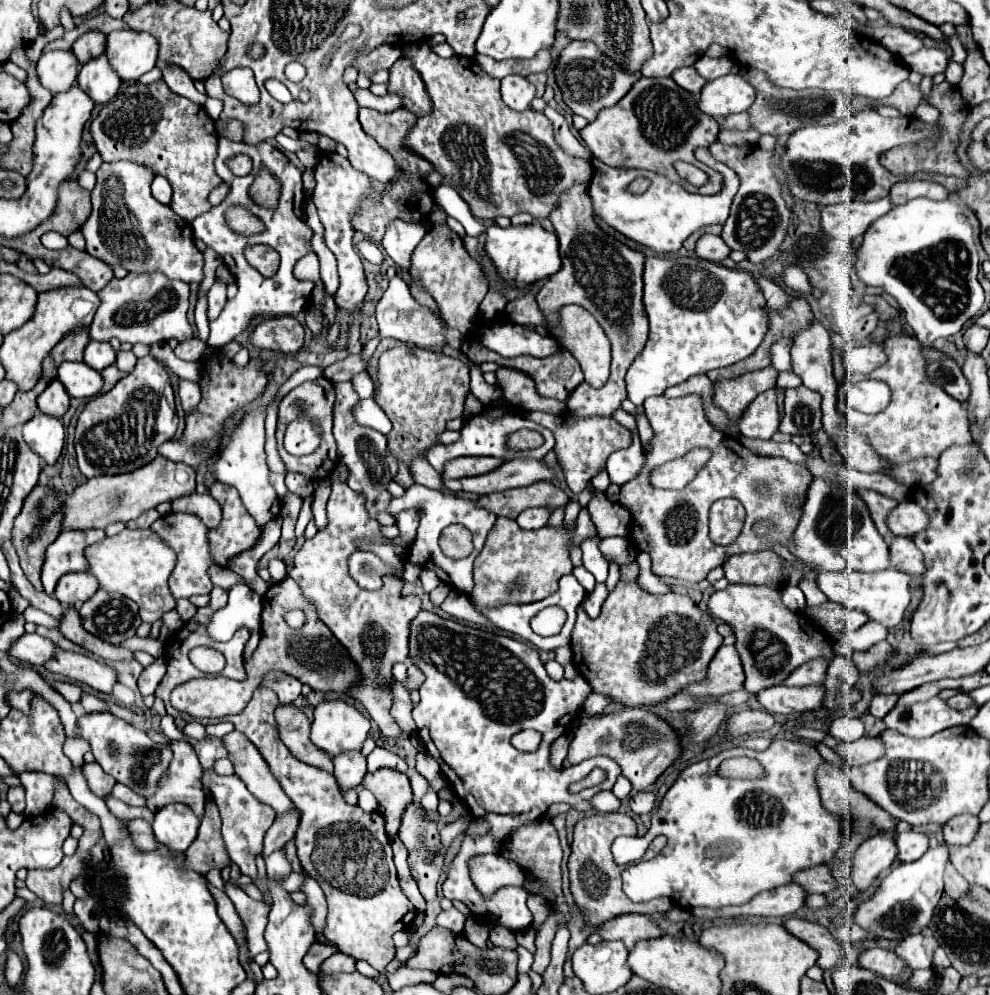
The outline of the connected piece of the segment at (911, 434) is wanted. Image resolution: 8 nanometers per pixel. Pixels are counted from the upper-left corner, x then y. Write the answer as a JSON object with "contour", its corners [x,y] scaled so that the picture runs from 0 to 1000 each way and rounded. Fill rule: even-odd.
{"contour":[[[900,338],[894,342],[894,354],[898,360],[896,366],[880,374],[878,380],[892,382],[898,386],[902,398],[896,412],[878,418],[858,410],[854,402],[847,404],[847,412],[854,416],[856,424],[868,434],[872,434],[878,440],[880,448],[902,466],[900,476],[904,476],[906,484],[916,488],[934,488],[946,480],[946,462],[953,452],[983,444],[977,430],[975,412],[951,388],[944,388],[936,380],[936,366],[930,358],[930,348],[924,340]]]}

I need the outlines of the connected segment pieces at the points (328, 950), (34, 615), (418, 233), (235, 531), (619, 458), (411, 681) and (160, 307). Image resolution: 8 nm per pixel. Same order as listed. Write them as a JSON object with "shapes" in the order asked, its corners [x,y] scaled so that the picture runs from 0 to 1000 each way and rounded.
{"shapes":[[[[318,946],[307,961],[306,969],[312,976],[321,979],[324,968],[338,957],[339,953]]],[[[31,609],[23,615],[23,619],[25,619],[27,625],[33,625],[37,629],[47,629],[47,631],[58,631],[60,629],[60,623],[56,623],[54,619],[49,619],[49,617],[45,617],[37,611],[31,611]]],[[[401,221],[401,223],[395,223],[395,227],[391,227],[391,235],[385,245],[387,245],[389,253],[397,259],[399,267],[405,269],[407,273],[413,273],[415,255],[430,233],[427,223],[419,225],[419,223]]],[[[217,484],[213,488],[213,498],[225,511],[223,527],[211,535],[213,559],[221,569],[229,569],[229,563],[245,553],[252,553],[262,541],[264,531],[249,517],[237,490]]],[[[643,431],[640,432],[638,439],[639,444],[635,450],[619,454],[613,462],[613,474],[615,474],[615,480],[619,486],[629,488],[637,480],[645,478],[645,472],[649,472],[649,468],[652,468],[652,456],[647,450]]],[[[411,663],[409,667],[411,667],[411,685],[409,687],[413,689],[413,693],[421,693],[427,687],[427,683],[429,683],[427,675],[415,663]]],[[[130,273],[126,279],[114,279],[104,291],[98,293],[102,306],[96,314],[96,322],[90,328],[94,342],[120,340],[130,346],[159,346],[177,340],[179,344],[193,342],[195,330],[189,324],[191,310],[191,285],[173,281],[165,273],[136,275]]]]}

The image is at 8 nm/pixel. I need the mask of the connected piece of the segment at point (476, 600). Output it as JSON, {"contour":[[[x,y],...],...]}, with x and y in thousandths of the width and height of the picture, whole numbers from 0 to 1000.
{"contour":[[[587,511],[579,531],[561,531],[553,527],[544,533],[528,533],[518,521],[504,519],[492,537],[488,553],[480,561],[480,591],[476,595],[478,607],[490,611],[508,607],[534,607],[553,601],[563,593],[565,581],[579,573],[579,567],[575,563],[575,549],[587,547],[599,539],[603,539],[603,533],[593,511]]]}

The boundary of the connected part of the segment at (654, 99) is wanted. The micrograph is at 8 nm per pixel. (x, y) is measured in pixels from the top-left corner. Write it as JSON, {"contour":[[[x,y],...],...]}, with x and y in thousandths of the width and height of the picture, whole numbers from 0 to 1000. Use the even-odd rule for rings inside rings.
{"contour":[[[645,78],[621,107],[607,111],[601,123],[595,123],[587,131],[587,139],[599,157],[615,167],[658,171],[688,185],[696,193],[714,195],[714,189],[720,187],[718,183],[710,189],[702,189],[690,181],[680,167],[684,161],[690,161],[718,175],[718,169],[706,163],[700,157],[700,151],[704,147],[718,147],[718,143],[724,141],[726,125],[718,117],[710,115],[704,105],[704,96],[684,86],[678,78]]]}

